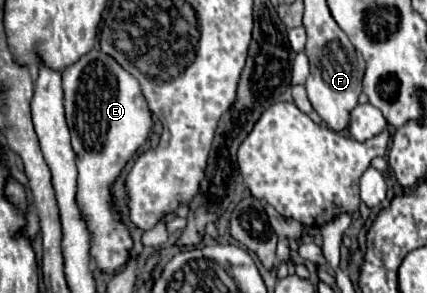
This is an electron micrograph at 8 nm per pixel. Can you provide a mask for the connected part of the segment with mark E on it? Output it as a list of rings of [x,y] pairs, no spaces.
[[[93,49],[75,65],[63,71],[65,115],[71,129],[71,143],[79,169],[79,207],[89,223],[93,241],[91,257],[105,273],[115,273],[129,259],[133,239],[119,215],[111,211],[109,185],[121,173],[129,157],[147,141],[151,133],[151,111],[141,93],[139,81],[127,73],[111,55]]]

